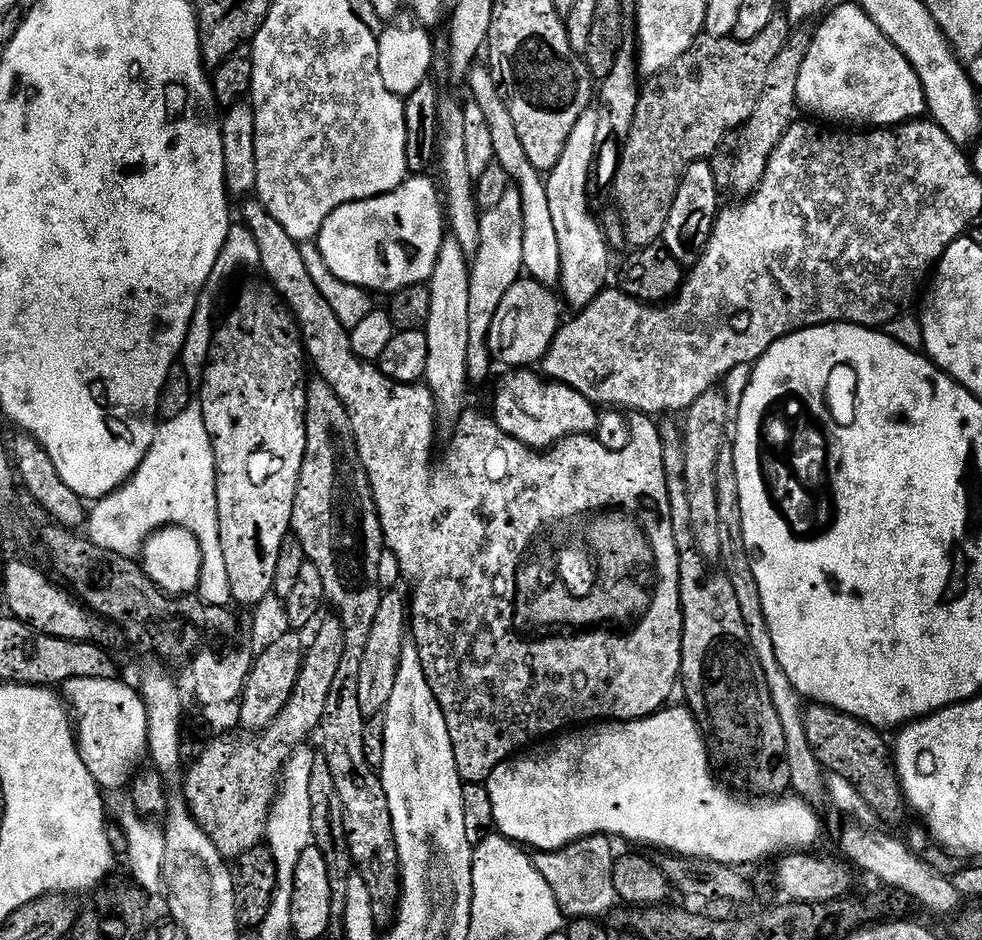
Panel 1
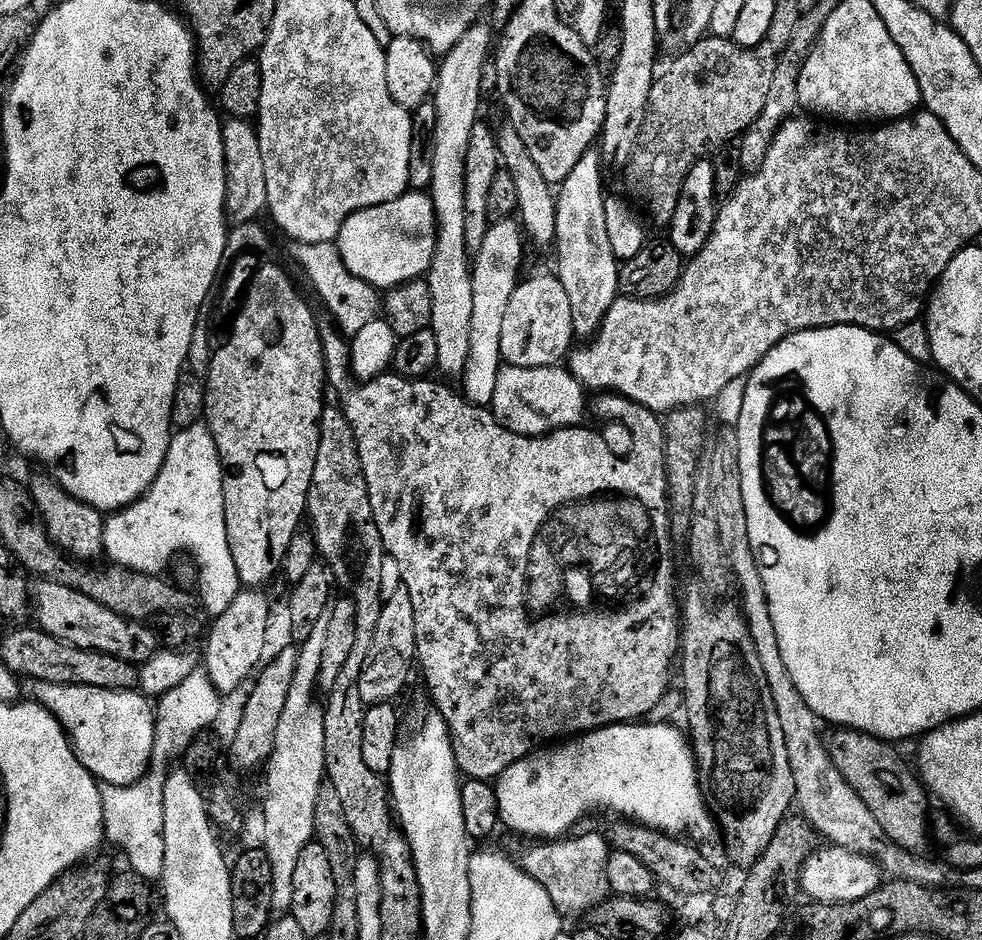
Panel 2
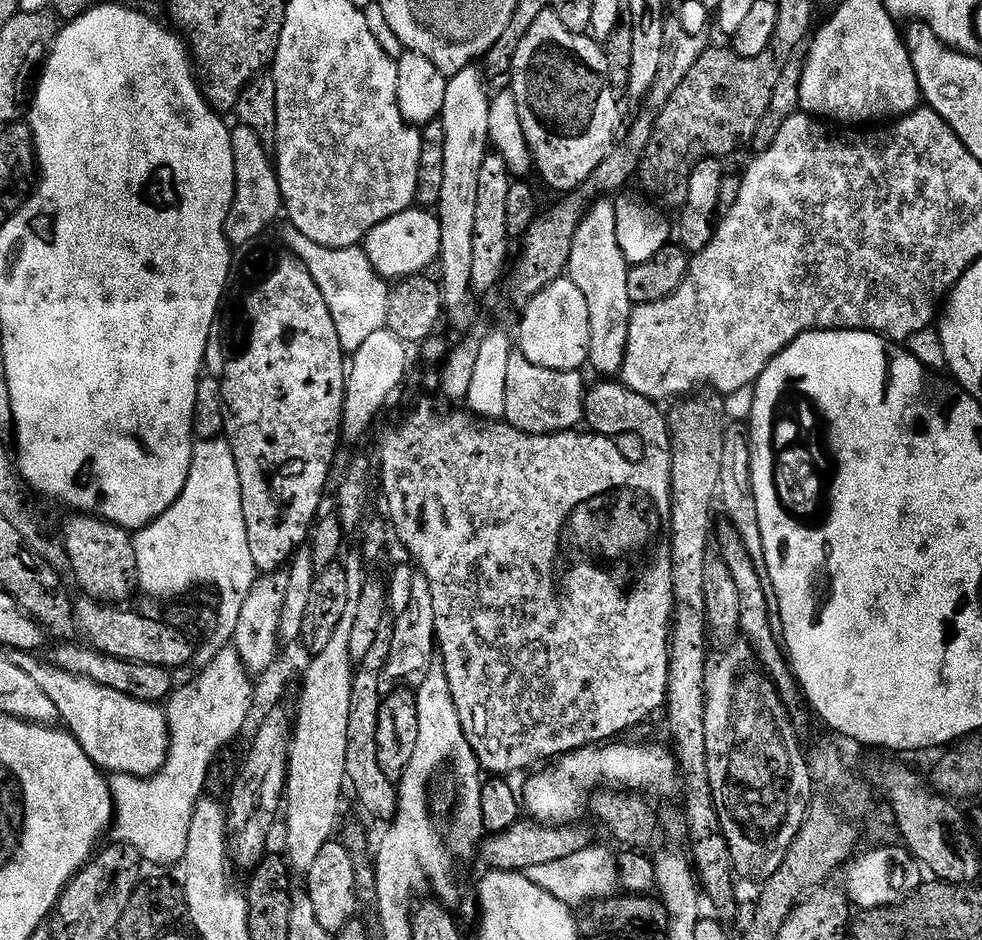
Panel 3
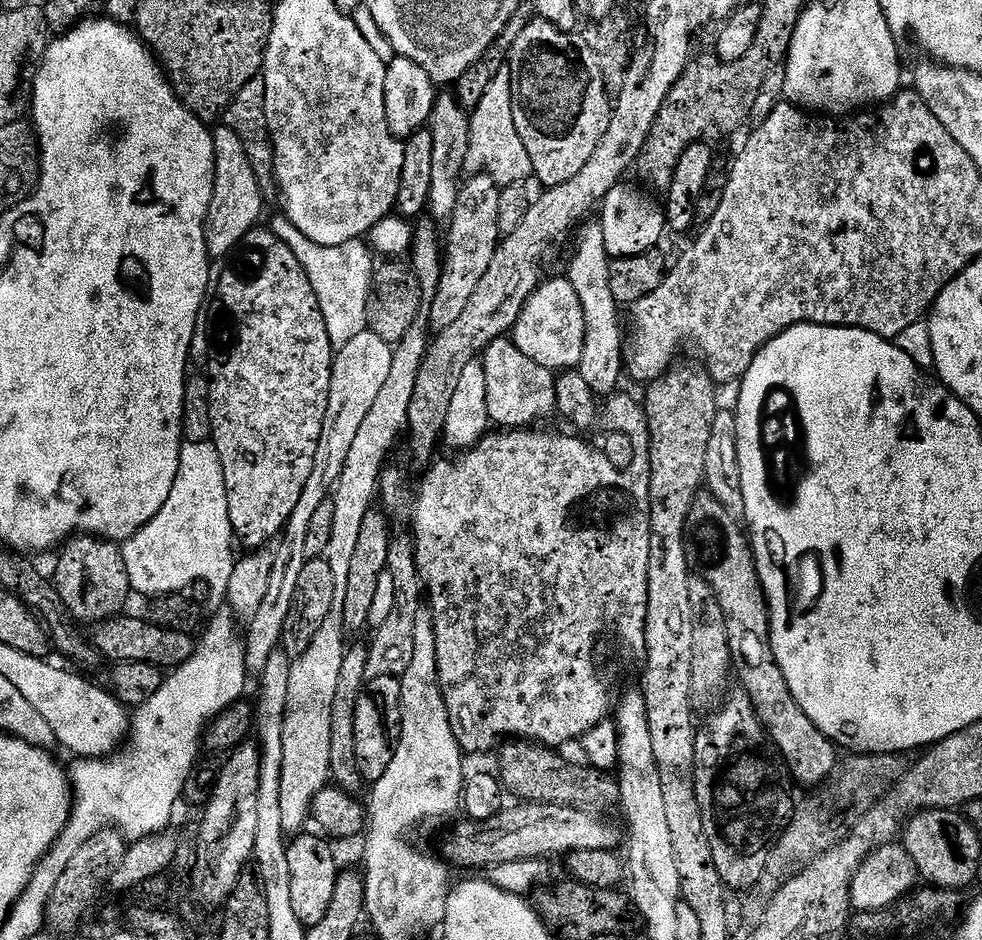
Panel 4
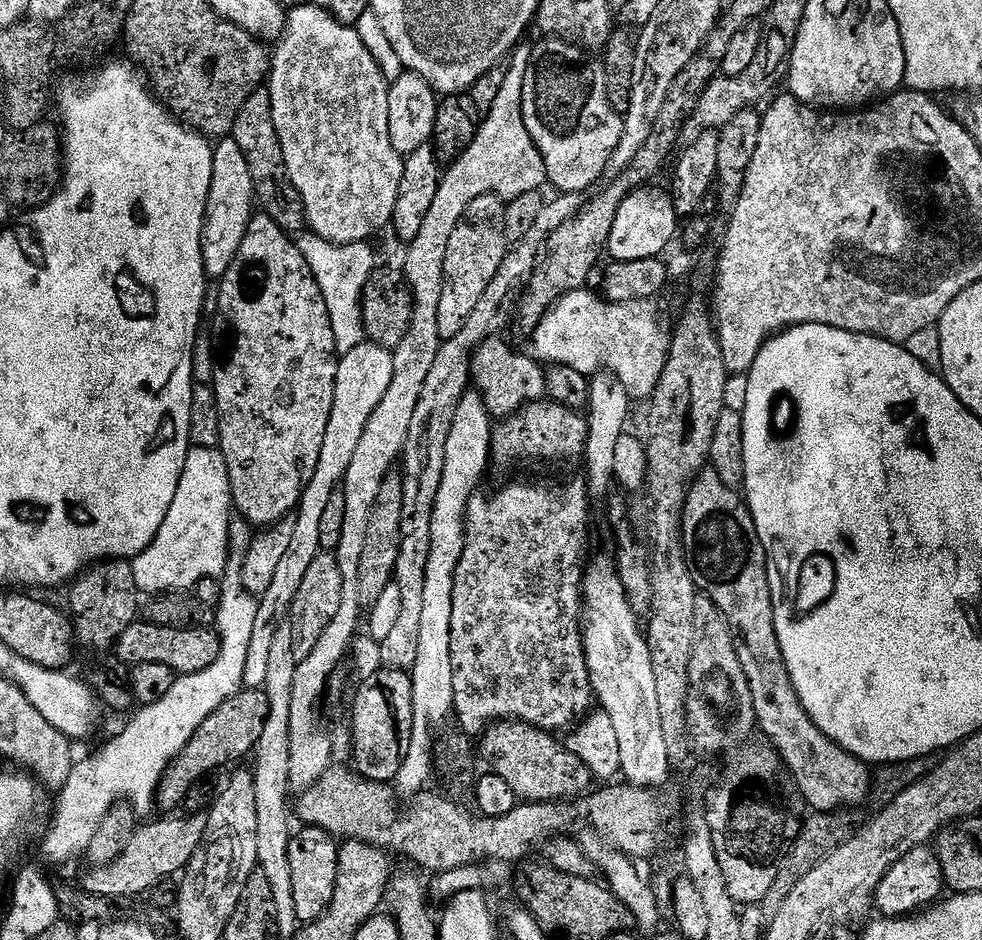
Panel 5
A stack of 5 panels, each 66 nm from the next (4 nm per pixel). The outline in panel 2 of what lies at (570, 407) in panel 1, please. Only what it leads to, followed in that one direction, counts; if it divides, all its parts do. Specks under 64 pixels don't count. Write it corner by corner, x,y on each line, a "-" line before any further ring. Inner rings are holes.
553,366
551,368
505,367
498,374
498,386
496,387
496,393
490,405
492,412
504,427
523,436
539,436
541,434
555,432
558,428
579,425
583,421
580,419
586,416
586,412
583,407
580,409
576,405
568,386
566,386
566,384
573,384
573,382
570,382
571,376
572,373
564,366

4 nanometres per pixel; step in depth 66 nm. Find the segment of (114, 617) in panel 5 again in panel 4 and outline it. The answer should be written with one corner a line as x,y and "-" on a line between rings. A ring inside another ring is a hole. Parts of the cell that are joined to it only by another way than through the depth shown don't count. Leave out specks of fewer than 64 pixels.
74,536
61,550
52,581
73,619
84,626
95,626
121,615
128,598
132,596
132,583
129,582
123,549
115,541

